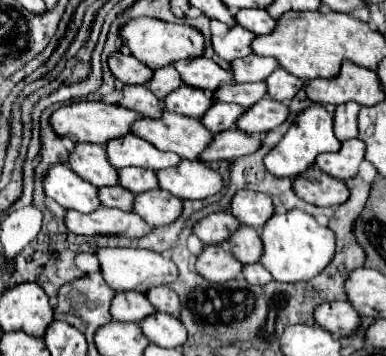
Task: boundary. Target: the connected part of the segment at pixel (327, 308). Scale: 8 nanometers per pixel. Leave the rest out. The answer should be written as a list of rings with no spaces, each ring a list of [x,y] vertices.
[[[332,301],[318,305],[314,311],[314,319],[316,325],[340,337],[350,335],[360,325],[360,317],[348,301]]]

